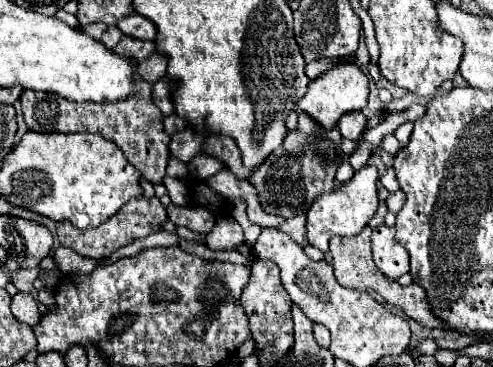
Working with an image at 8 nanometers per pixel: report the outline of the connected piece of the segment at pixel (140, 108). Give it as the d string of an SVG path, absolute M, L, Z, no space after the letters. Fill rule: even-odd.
M134 75L134 93L114 105L94 105L94 103L74 103L54 93L42 91L24 91L22 93L22 111L30 131L36 133L96 133L104 139L118 145L130 165L134 165L144 179L152 185L158 185L166 175L166 163L170 159L168 143L170 137L164 133L162 119L164 115L152 103L152 87L140 77Z

